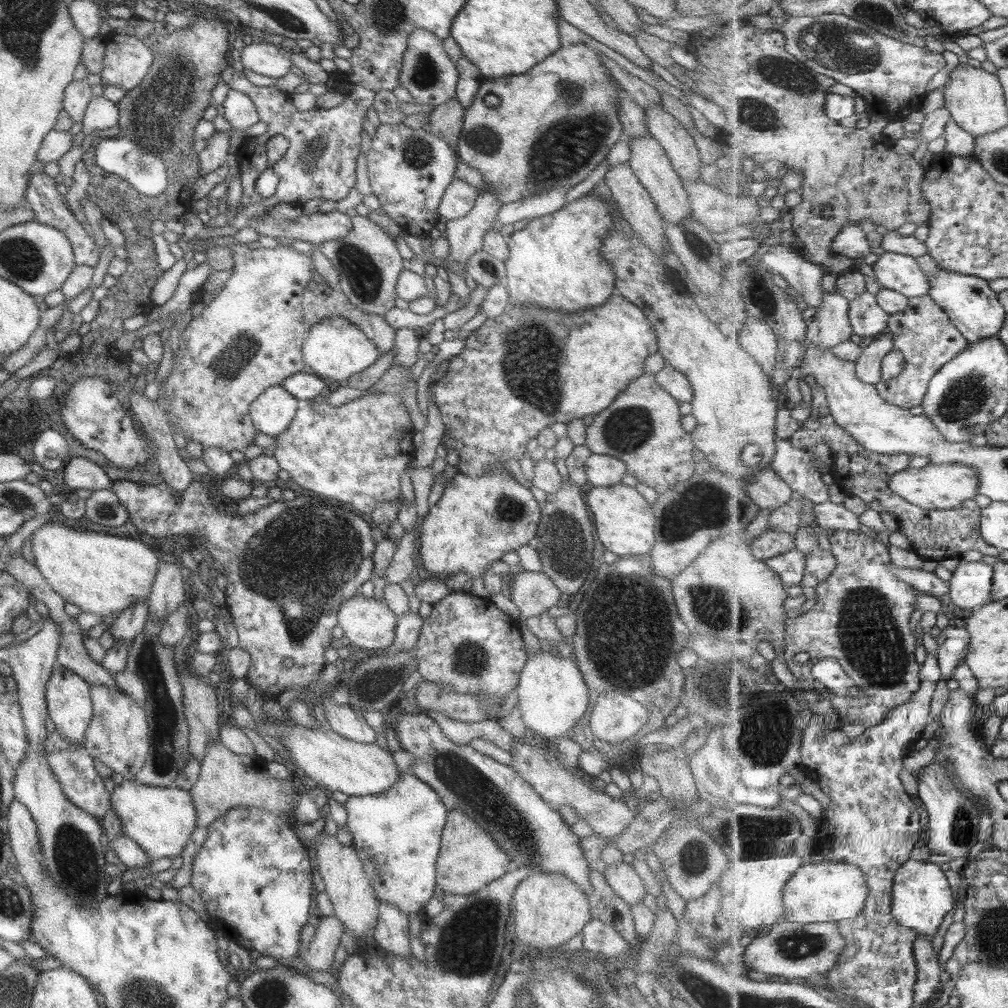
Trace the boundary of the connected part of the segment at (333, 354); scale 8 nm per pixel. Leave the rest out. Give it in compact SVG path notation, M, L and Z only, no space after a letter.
M327 316L309 328L301 348L306 371L316 375L331 386L342 385L352 374L371 366L380 358L377 348L368 338L345 318Z

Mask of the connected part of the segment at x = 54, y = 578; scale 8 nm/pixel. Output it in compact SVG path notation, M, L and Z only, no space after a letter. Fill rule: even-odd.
M53 518L44 522L30 535L33 563L46 583L67 603L77 606L81 612L97 616L115 616L134 606L140 600L146 600L157 564L161 562L152 549L138 540L116 535L107 535L94 531L77 531L65 527L62 518Z

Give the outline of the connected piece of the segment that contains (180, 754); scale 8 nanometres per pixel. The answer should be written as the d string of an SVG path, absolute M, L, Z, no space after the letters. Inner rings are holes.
M141 632L131 642L127 650L126 669L139 676L144 684L146 697L142 707L148 726L148 751L143 767L134 775L134 782L165 788L174 785L177 774L180 774L189 758L188 726L182 713L179 677L172 659L172 648L163 646L157 636L145 636Z

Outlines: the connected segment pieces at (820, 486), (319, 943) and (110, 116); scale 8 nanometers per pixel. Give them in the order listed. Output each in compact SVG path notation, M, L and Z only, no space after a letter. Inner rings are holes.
M776 436L776 453L771 461L773 467L789 486L801 496L812 500L815 504L823 504L831 500L829 485L821 480L823 473L813 466L812 450L797 448L789 438Z
M335 916L321 917L304 956L301 956L303 964L313 970L329 970L333 952L340 945L339 939L343 933L344 928Z
M92 96L80 120L80 132L87 135L93 130L105 130L117 125L117 121L118 108L115 103L99 96Z

